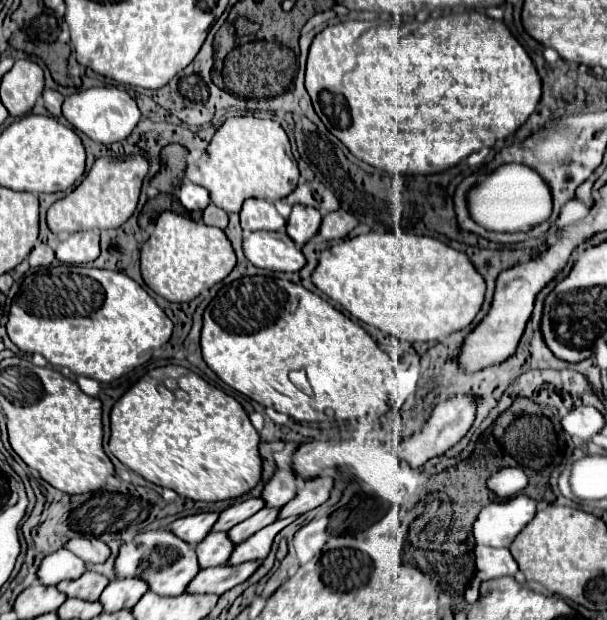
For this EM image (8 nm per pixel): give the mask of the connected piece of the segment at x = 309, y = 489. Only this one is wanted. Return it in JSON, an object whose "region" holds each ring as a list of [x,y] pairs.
{"region":[[[317,477],[317,479],[309,479],[305,481],[297,495],[285,505],[285,509],[279,511],[277,519],[285,519],[291,515],[303,515],[315,507],[319,507],[321,503],[325,503],[329,499],[329,491],[333,487],[333,479],[331,477]]]}

